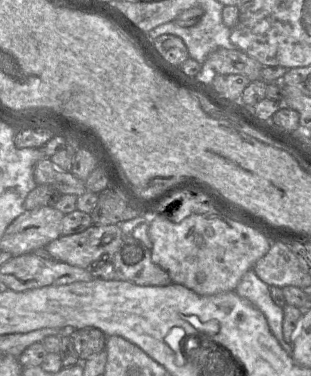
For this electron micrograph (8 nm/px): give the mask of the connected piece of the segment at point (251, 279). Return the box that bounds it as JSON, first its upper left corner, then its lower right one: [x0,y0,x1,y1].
[234,269,293,357]

